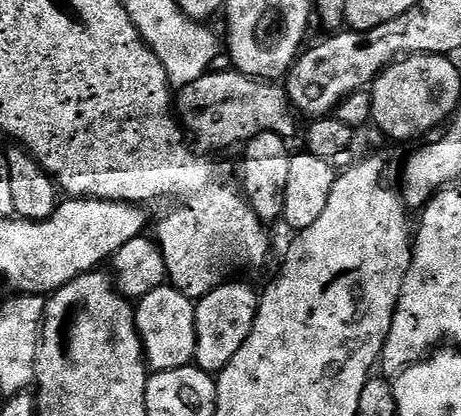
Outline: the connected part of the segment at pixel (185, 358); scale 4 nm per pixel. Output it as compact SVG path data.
M164 285L153 289L135 307L135 324L139 330L139 340L143 343L143 353L148 368L152 372L181 369L195 358L197 333L195 332L196 304L177 288Z

